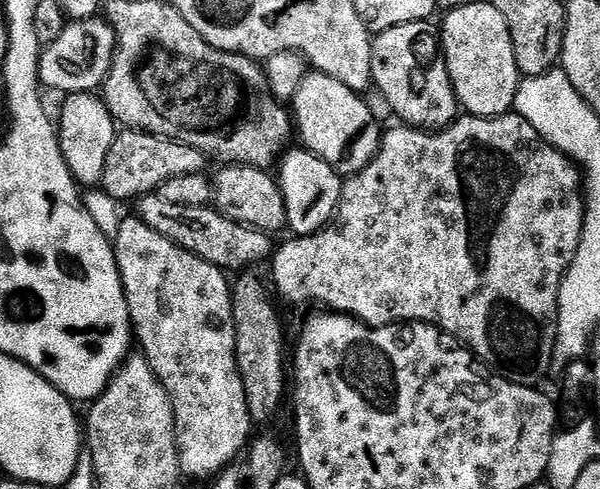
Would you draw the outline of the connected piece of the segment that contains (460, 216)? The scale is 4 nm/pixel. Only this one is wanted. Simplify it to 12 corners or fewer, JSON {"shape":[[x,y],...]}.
{"shape":[[519,113],[383,134],[270,258],[539,386],[582,173]]}

